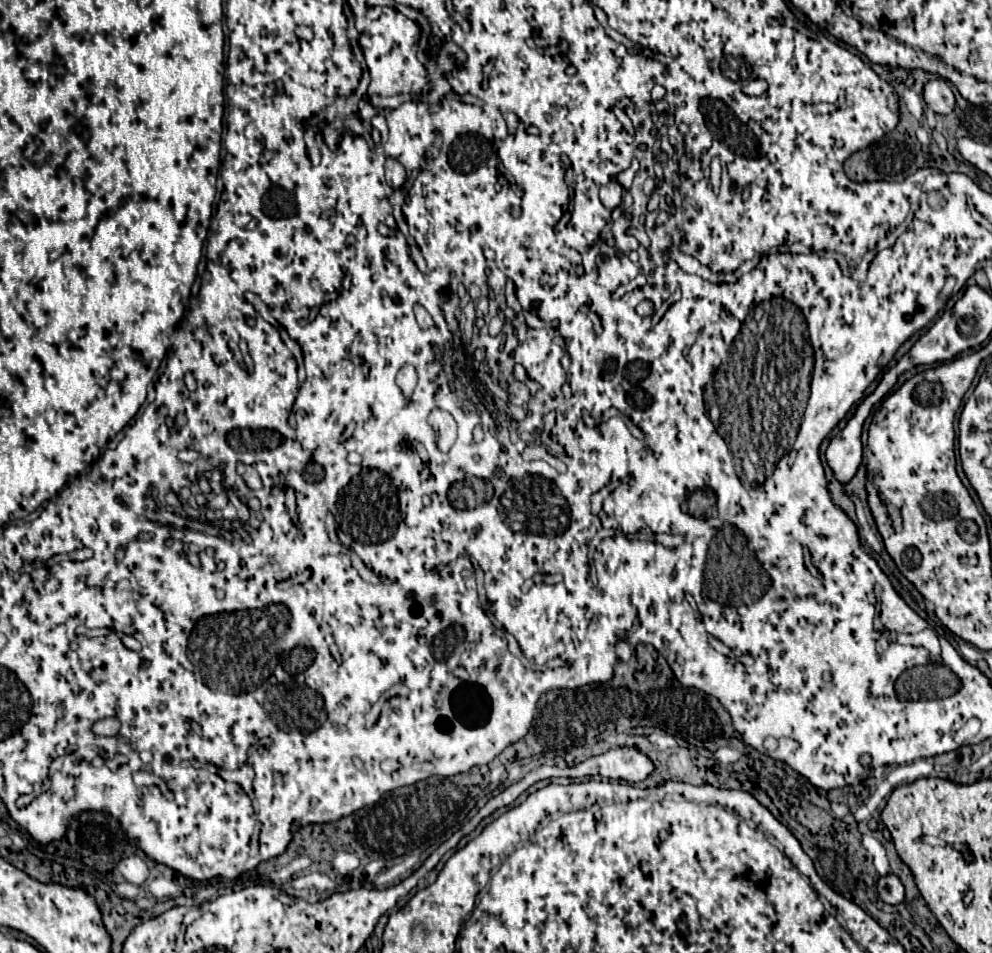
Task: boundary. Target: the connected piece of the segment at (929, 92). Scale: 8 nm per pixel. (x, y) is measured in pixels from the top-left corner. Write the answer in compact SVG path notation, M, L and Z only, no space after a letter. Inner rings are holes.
M932 79L932 81L928 81L924 85L924 99L926 99L928 107L934 113L940 113L940 115L948 115L956 107L954 93L952 93L950 85L944 79Z

